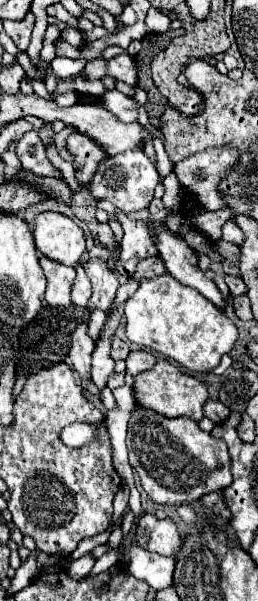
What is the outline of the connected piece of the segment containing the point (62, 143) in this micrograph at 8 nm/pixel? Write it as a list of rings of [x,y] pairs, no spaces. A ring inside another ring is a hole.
[[[67,125],[65,128],[54,136],[54,144],[59,155],[66,161],[73,162],[72,154],[66,149],[66,138],[70,133],[76,131],[74,127]]]

